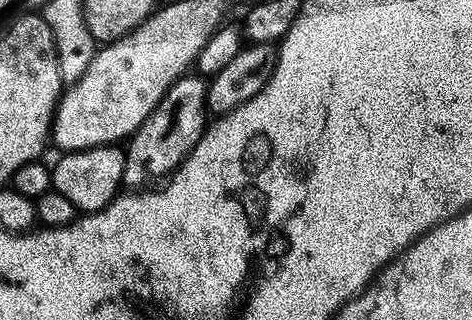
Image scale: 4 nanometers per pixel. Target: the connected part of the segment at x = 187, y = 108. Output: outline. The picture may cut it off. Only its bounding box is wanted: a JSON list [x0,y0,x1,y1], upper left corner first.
[122,75,209,191]

